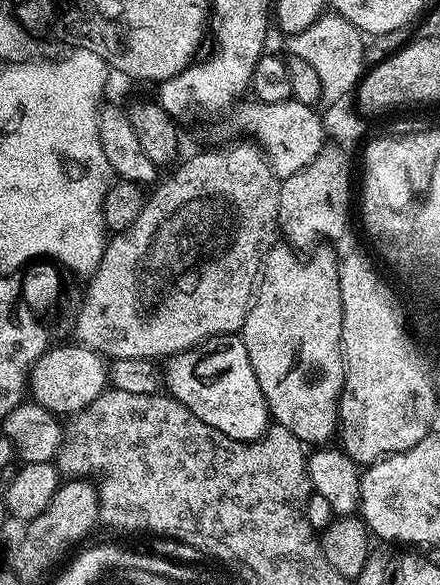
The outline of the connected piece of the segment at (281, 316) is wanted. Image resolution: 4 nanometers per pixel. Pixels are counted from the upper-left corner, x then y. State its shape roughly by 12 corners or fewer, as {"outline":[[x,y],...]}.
{"outline":[[262,260],[240,332],[271,420],[338,431],[339,260]]}

